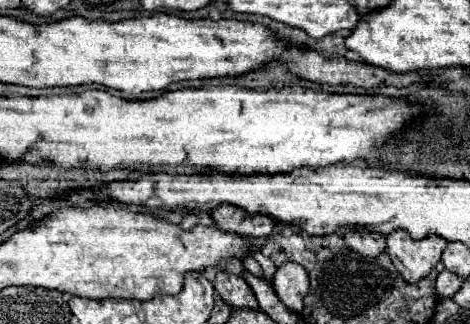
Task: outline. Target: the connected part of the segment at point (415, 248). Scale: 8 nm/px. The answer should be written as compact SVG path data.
M395 230L387 238L387 254L397 268L397 272L407 282L417 282L427 276L439 262L447 240L441 236L427 236L423 240L413 240L409 232Z

